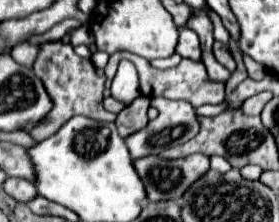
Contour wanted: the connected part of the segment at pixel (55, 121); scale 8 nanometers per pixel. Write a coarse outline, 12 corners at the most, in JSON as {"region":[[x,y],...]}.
{"region":[[71,42],[39,44],[33,64],[53,100],[29,134],[49,138],[73,116],[97,120],[105,78]]}

